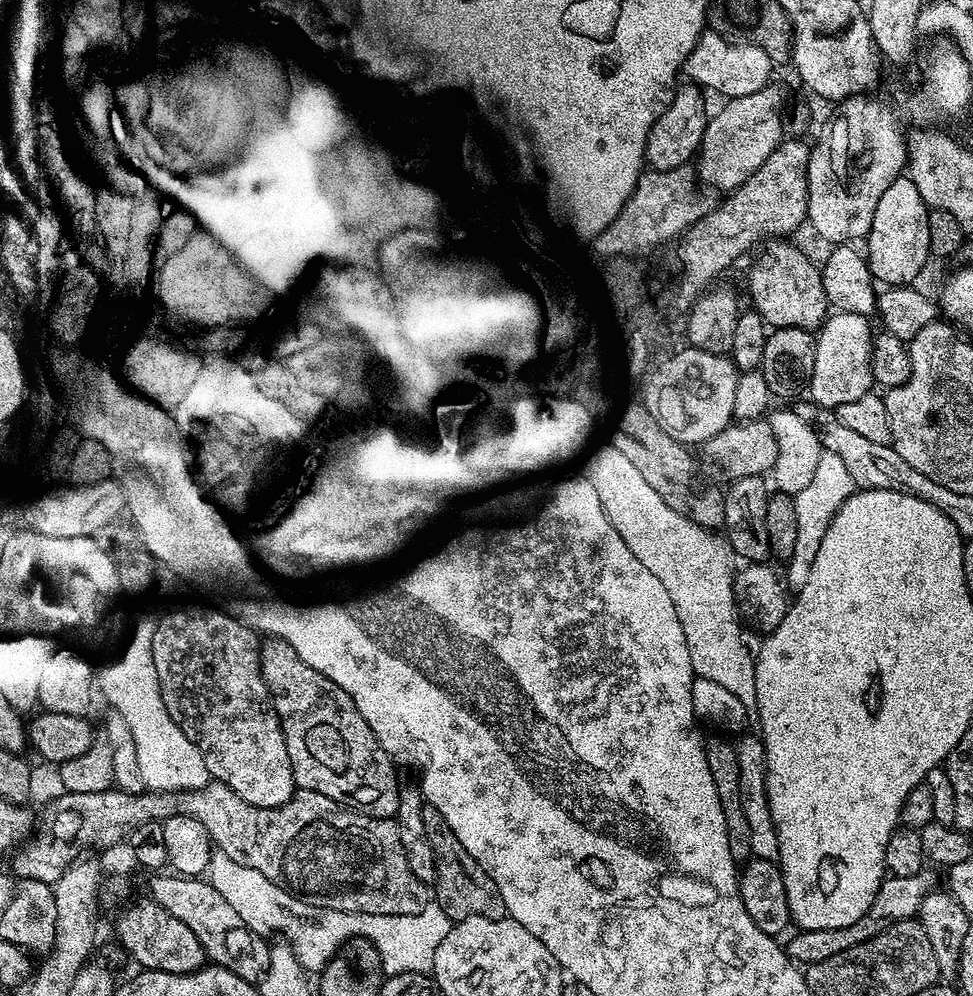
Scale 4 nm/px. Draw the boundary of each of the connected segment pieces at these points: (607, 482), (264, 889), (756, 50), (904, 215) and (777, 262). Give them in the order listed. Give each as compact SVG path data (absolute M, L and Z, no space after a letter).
M616 450L616 464L606 464L606 458L590 458L587 461L588 479L598 490L598 498L602 498L602 506L611 518L612 524L620 529L622 538L630 550L634 550L634 558L650 570L666 586L674 606L678 610L678 622L682 622L682 634L686 634L686 642L690 646L690 662L692 671L697 677L718 682L725 690L730 690L749 710L756 707L756 661L753 653L748 653L748 644L744 641L744 632L740 629L742 615L736 599L736 576L738 573L737 557L732 545L719 531L703 528L678 514L642 478L642 473L626 458L626 454Z
M218 850L213 851L206 876L214 886L214 890L218 890L218 894L222 894L222 898L226 898L226 902L238 913L238 918L242 918L242 922L250 931L257 932L265 938L271 937L271 932L277 932L280 935L277 937L282 938L283 943L292 949L296 961L308 974L313 974L312 972L320 974L332 960L336 959L341 951L339 948L347 940L354 939L355 936L365 936L363 939L378 951L380 964L385 973L422 972L428 974L432 971L435 951L438 950L438 946L442 946L442 938L446 938L446 934L450 934L453 926L453 921L449 920L448 915L435 902L429 903L428 909L422 914L413 916L382 916L315 908L305 900L299 900L296 896L290 895L288 891L279 888L274 882L270 882L270 878L262 878L262 874L258 874L256 870L238 866L230 858L226 858L226 854L222 854Z
M705 31L684 63L683 75L688 75L687 79L691 83L703 89L713 88L714 91L721 92L724 98L754 94L769 87L771 80L768 79L772 76L774 62L766 54L766 50L743 38L731 39L727 40L720 32Z
M901 174L886 186L882 198L878 198L878 210L874 210L874 222L866 237L866 259L875 279L884 286L908 286L932 256L930 246L930 222L928 204L918 194L912 177Z
M772 238L763 245L764 253L756 260L748 286L752 290L755 311L773 329L807 328L816 330L830 315L830 301L823 288L821 269L800 248L788 244L787 239Z

